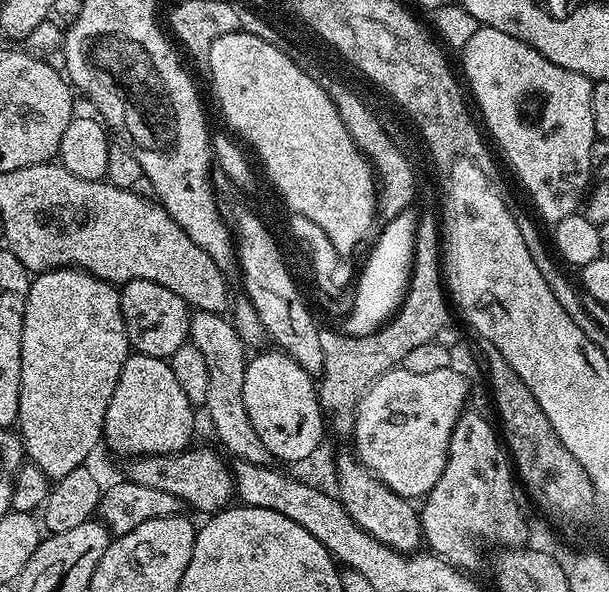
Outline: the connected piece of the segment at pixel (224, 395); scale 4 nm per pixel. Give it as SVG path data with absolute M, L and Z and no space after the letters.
M196 311L191 317L189 340L199 347L209 369L209 398L205 411L211 419L211 428L215 431L216 438L223 443L222 451L228 457L235 456L236 461L271 464L272 454L263 445L261 438L257 438L257 430L253 430L253 422L249 422L249 414L243 405L245 370L249 356L248 353L243 353L245 345L237 334L234 324L226 315Z

